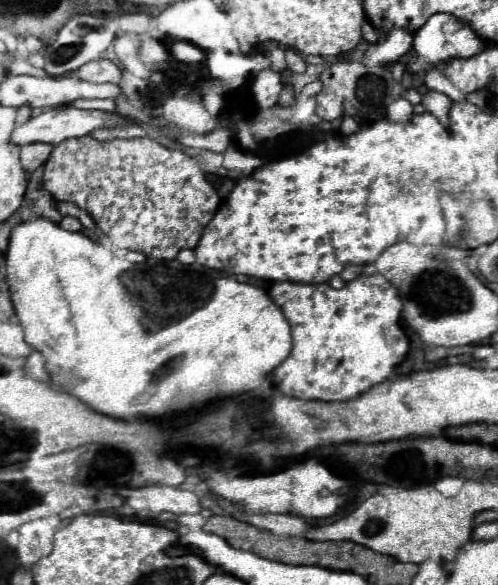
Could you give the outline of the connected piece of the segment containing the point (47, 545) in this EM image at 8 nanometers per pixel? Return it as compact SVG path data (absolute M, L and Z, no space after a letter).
M42 520L28 522L18 528L20 542L16 548L16 556L22 566L30 566L42 556L48 556L52 552L52 530L42 524Z

